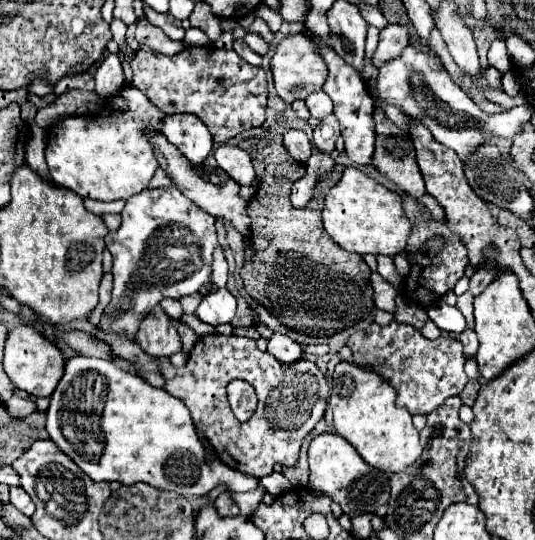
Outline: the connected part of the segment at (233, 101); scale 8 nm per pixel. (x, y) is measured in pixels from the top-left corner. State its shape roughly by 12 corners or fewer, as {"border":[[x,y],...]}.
{"border":[[204,45],[140,47],[132,85],[216,143],[266,119],[264,69]]}

